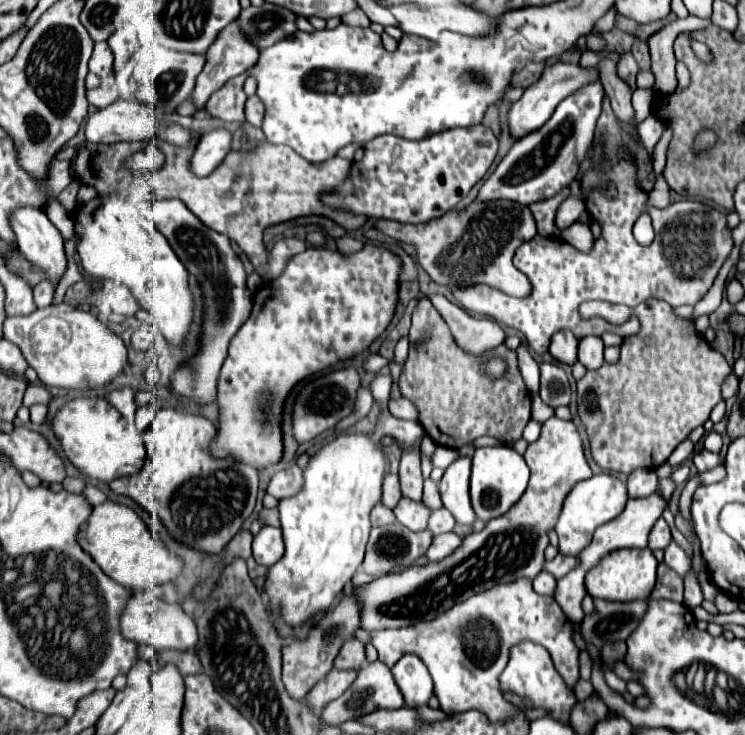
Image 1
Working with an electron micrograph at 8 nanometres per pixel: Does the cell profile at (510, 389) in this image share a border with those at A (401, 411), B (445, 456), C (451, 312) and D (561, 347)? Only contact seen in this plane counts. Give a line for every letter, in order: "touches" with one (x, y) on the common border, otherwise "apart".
A: touches (413, 405)
B: touches (448, 447)
C: touches (450, 329)
D: apart

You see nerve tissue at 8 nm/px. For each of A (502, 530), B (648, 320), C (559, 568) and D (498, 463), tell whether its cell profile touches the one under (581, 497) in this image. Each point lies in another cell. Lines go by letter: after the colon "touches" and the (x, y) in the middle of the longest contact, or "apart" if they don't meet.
A: touches (565, 498)
B: touches (610, 473)
C: touches (568, 555)
D: apart

